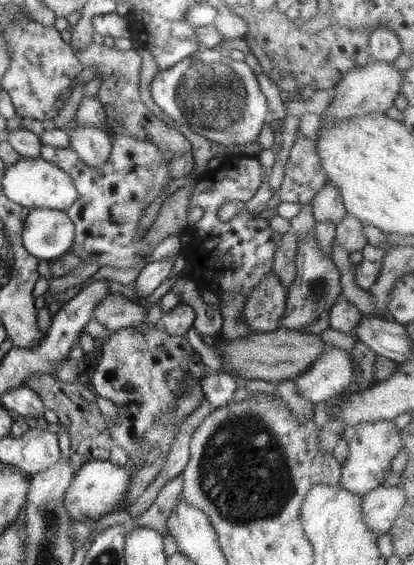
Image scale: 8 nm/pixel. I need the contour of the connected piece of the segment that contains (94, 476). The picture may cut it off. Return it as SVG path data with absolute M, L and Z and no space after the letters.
M90 460L82 464L73 476L66 494L64 494L64 509L73 520L84 522L84 520L96 520L100 516L106 516L124 506L126 494L130 488L130 473L128 466L116 465L105 460Z

